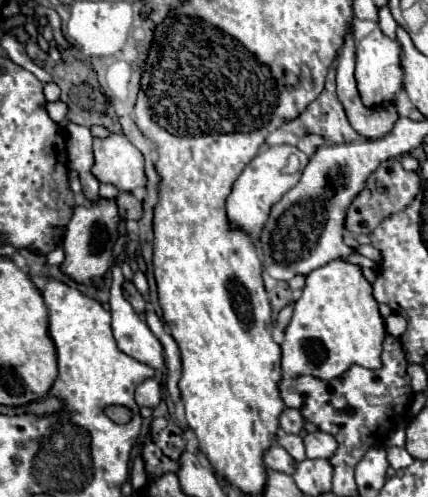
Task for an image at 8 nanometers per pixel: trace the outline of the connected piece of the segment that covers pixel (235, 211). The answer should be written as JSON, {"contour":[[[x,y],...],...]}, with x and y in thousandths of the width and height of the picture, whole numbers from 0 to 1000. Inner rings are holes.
{"contour":[[[680,290],[619,294],[619,298],[572,334],[572,342],[563,346],[563,354],[558,354],[558,358],[549,362],[549,370],[544,370],[544,382],[540,382],[535,398],[530,398],[530,435],[535,435],[535,443],[540,443],[554,459],[582,467],[582,471],[600,483],[605,471],[610,471],[610,459],[614,459],[614,451],[619,451],[619,443],[624,443],[624,435],[629,435],[633,410],[652,406],[657,394],[661,394],[671,382],[680,382],[680,378],[699,366],[699,358],[703,358],[703,350],[708,350],[708,338],[717,334],[717,326],[722,326],[722,318],[717,318],[694,294],[680,294]],[[685,314],[699,322],[699,334],[694,334],[689,346],[675,346],[671,334],[675,334],[675,326],[680,326],[675,318],[685,318]]]}

